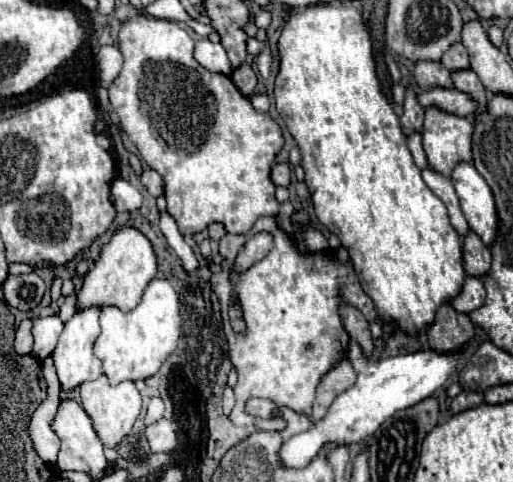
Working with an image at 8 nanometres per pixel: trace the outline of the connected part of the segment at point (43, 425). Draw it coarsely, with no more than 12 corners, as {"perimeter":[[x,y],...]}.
{"perimeter":[[52,358],[42,362],[46,400],[36,408],[28,432],[34,450],[54,464],[60,438],[52,418],[60,404],[60,382]]}

